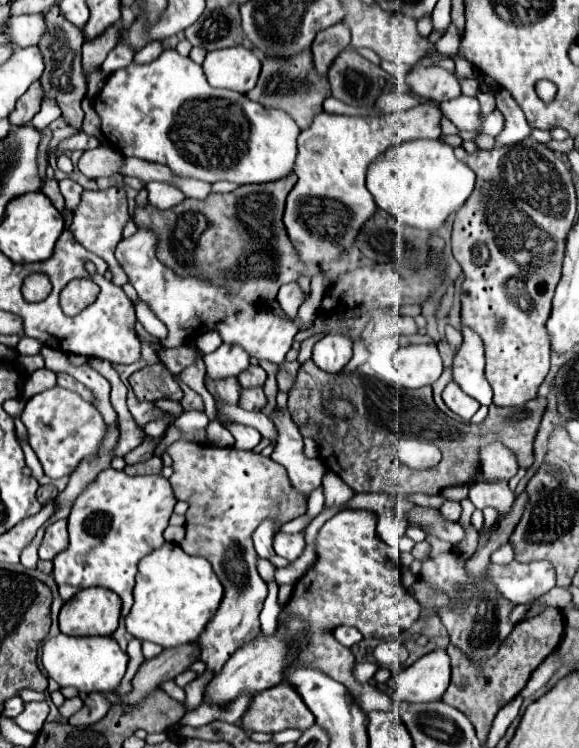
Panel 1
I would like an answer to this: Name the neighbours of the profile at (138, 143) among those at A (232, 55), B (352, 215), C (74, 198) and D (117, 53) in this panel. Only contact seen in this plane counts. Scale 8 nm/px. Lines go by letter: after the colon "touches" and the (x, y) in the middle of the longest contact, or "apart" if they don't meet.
A: touches (219, 87)
B: touches (297, 150)
C: apart
D: touches (120, 67)

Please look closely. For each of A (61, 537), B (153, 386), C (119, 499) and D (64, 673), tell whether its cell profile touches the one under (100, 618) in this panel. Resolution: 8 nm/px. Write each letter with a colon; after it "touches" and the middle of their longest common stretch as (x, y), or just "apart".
A: apart
B: apart
C: touches (101, 587)
D: touches (85, 636)

